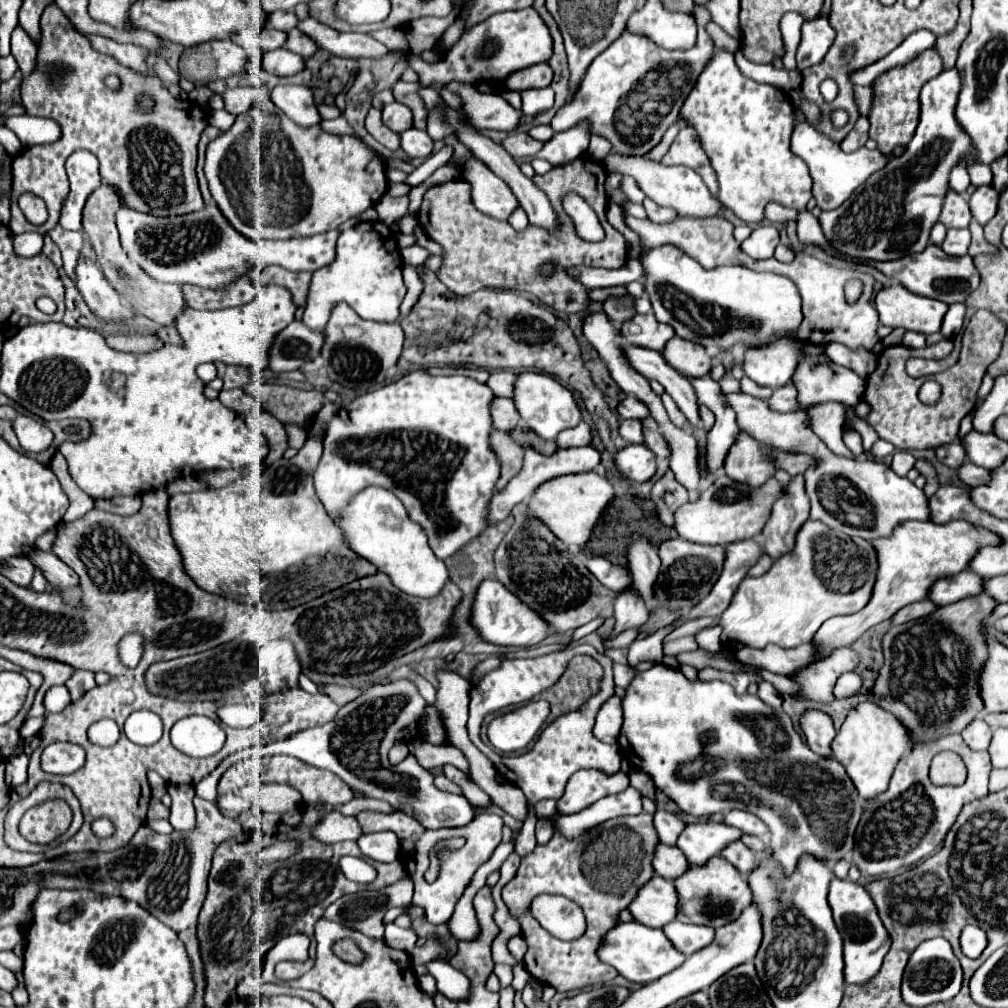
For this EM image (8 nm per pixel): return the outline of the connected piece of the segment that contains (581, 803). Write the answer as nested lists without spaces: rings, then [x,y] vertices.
[[[581,769],[569,779],[565,795],[557,803],[557,811],[563,815],[579,813],[581,809],[593,805],[601,797],[627,789],[627,785],[629,777],[623,771],[609,775],[599,769]]]

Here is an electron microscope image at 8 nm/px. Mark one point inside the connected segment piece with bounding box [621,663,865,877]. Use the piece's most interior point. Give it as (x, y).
(690, 736)

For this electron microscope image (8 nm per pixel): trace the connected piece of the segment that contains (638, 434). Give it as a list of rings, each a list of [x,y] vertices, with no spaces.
[[[625,419],[619,427],[621,435],[629,443],[643,443],[643,423],[639,419]]]

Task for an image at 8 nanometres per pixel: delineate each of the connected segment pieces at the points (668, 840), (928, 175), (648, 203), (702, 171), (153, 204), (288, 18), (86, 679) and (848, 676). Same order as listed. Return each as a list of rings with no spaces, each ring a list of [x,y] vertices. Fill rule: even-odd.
[[[657,811],[655,813],[655,829],[659,833],[659,841],[665,845],[675,845],[681,831],[685,829],[685,823],[669,811]]]
[[[955,67],[927,81],[920,92],[920,118],[915,137],[905,151],[899,157],[891,157],[889,163],[857,187],[843,205],[819,215],[823,233],[839,253],[853,259],[887,261],[923,251],[931,233],[925,231],[925,181],[949,181],[951,169],[961,159],[967,161],[971,184],[979,187],[993,183],[991,167],[979,163],[971,137],[959,129],[961,125],[955,119],[959,91],[961,75]]]
[[[645,197],[643,199],[643,207],[645,207],[645,211],[647,211],[647,217],[651,219],[651,221],[655,221],[655,223],[667,223],[667,221],[671,221],[671,219],[675,219],[675,209],[671,209],[671,207],[661,207],[661,205],[657,205],[655,201],[651,201],[649,197]]]
[[[685,127],[679,131],[679,135],[675,137],[675,141],[671,143],[669,151],[663,155],[663,165],[687,165],[691,169],[695,169],[705,185],[709,187],[709,191],[713,195],[717,195],[719,185],[717,185],[717,175],[709,163],[707,153],[701,147],[699,135],[693,127]]]
[[[55,3],[45,7],[45,11],[41,15],[42,38],[37,54],[37,68],[31,75],[23,79],[20,86],[22,105],[26,114],[55,119],[63,129],[63,137],[59,141],[51,143],[51,145],[29,147],[29,149],[21,151],[12,160],[12,203],[9,227],[13,234],[37,231],[45,235],[57,225],[63,201],[67,199],[70,190],[68,175],[65,173],[65,161],[73,151],[79,151],[79,149],[91,151],[101,161],[103,183],[115,187],[119,191],[123,203],[127,207],[135,209],[135,211],[155,213],[159,217],[167,217],[167,215],[191,213],[193,209],[205,207],[205,203],[201,199],[199,185],[197,185],[195,167],[197,167],[197,143],[199,143],[199,137],[201,137],[203,129],[209,125],[207,113],[199,105],[195,105],[191,101],[175,99],[167,91],[167,87],[163,85],[163,81],[159,77],[141,75],[141,73],[121,65],[113,57],[91,49],[91,45],[87,45],[87,39],[83,39],[73,29],[67,29],[67,25],[63,25],[63,21],[65,21],[65,15],[57,9]],[[58,68],[65,71],[67,75],[63,75],[63,78],[53,85],[51,83],[52,72]],[[109,73],[115,73],[121,79],[121,89],[119,91],[111,91],[111,89],[107,89],[103,85],[103,79]],[[141,93],[149,93],[157,101],[157,109],[153,113],[141,115],[137,111],[135,97],[141,95]],[[25,191],[31,191],[31,193],[39,195],[47,203],[48,218],[42,225],[31,224],[18,208],[17,198]]]
[[[275,11],[269,15],[271,21],[267,21],[267,25],[271,25],[273,29],[279,29],[279,31],[289,31],[293,27],[297,27],[299,19],[295,17],[293,11]]]
[[[75,671],[75,675],[65,685],[71,693],[71,699],[77,701],[87,689],[93,689],[97,685],[95,683],[95,673],[93,671]]]
[[[843,673],[835,685],[835,695],[841,697],[853,697],[861,689],[863,679],[857,673]]]

